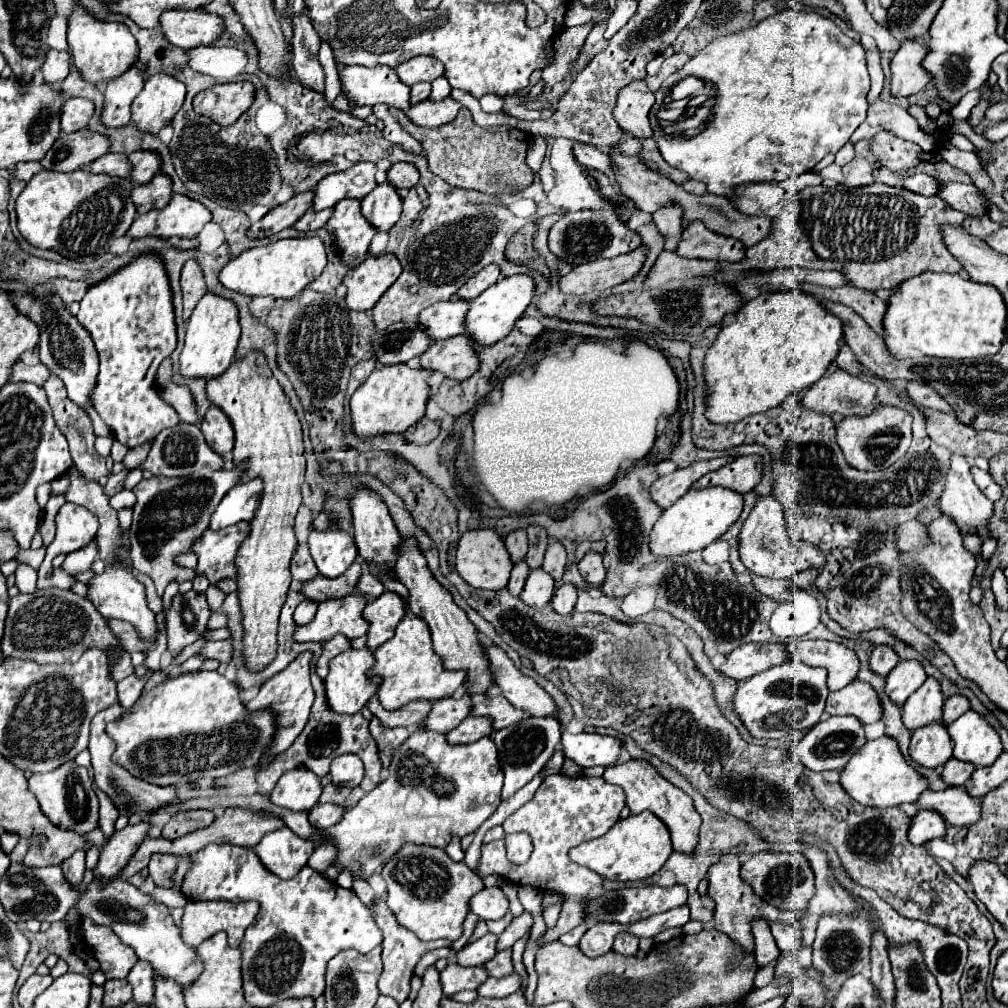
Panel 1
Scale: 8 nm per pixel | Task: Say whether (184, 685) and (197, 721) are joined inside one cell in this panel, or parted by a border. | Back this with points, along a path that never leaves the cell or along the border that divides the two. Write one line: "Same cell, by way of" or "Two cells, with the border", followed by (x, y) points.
Same cell, by way of (186, 702)

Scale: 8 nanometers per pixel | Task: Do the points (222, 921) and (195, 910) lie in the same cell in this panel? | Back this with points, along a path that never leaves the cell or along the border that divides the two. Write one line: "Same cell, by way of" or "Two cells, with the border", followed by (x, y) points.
Same cell, by way of (209, 916)

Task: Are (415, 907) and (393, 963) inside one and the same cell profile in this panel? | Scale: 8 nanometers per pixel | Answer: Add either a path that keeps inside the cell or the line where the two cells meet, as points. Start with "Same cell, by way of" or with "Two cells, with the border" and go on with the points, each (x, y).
Two cells, with the border (386, 895), (388, 907), (396, 914), (399, 922), (409, 930), (414, 931), (422, 941), (438, 939), (458, 940), (462, 936), (463, 922), (469, 912)

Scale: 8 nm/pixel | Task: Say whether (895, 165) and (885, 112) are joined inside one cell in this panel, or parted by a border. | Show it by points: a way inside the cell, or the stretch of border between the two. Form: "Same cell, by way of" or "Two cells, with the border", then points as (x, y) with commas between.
Two cells, with the border (870, 141), (879, 132), (890, 130), (908, 141), (917, 143), (924, 152)

